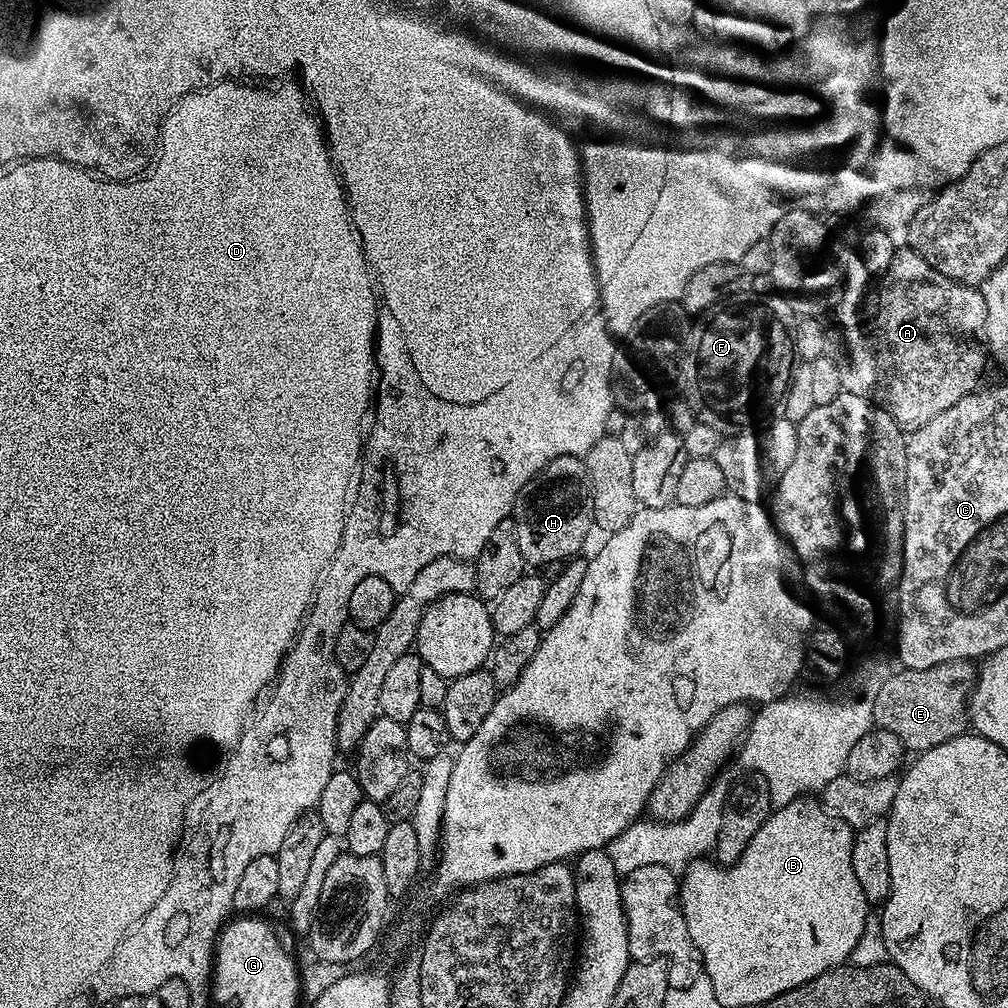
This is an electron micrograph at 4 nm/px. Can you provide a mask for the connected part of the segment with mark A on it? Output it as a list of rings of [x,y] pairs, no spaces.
[[[901,247],[894,254],[894,262],[885,270],[880,284],[880,305],[872,321],[859,326],[848,326],[830,340],[830,355],[838,366],[838,378],[842,378],[844,391],[858,394],[871,404],[890,414],[892,421],[905,433],[911,434],[930,418],[950,410],[969,392],[977,391],[980,375],[984,372],[986,344],[982,339],[986,326],[986,302],[979,287],[960,284],[946,278],[926,258],[910,247]]]

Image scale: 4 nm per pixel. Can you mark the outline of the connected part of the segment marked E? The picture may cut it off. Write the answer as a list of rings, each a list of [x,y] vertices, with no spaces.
[[[955,660],[930,666],[930,670],[910,670],[904,668],[893,671],[888,679],[881,682],[872,696],[872,722],[875,727],[889,728],[903,742],[909,753],[919,754],[934,746],[942,746],[950,738],[961,735],[966,728],[968,698],[972,694],[972,685],[976,681],[977,669],[973,661]]]

